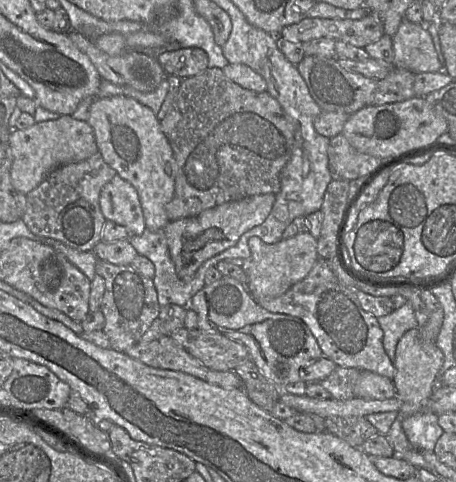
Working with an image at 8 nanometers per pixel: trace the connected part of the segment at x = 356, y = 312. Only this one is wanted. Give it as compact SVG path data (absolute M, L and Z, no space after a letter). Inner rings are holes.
M328 282L309 293L289 288L280 296L257 299L257 302L270 312L300 318L316 338L322 352L336 365L368 370L393 379L394 364L384 350L383 331L378 320L362 309L355 290L350 287L340 282Z

